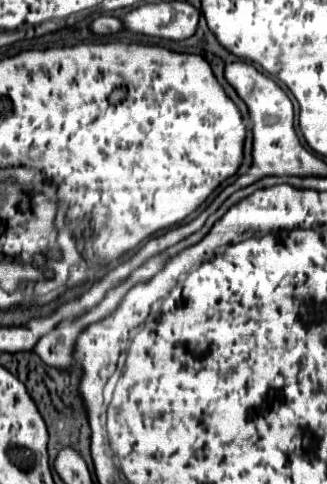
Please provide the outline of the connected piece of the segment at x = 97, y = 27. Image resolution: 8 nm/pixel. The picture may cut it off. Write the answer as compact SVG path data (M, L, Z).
M98 16L92 24L90 24L90 32L94 34L114 34L122 28L120 20L114 16Z

